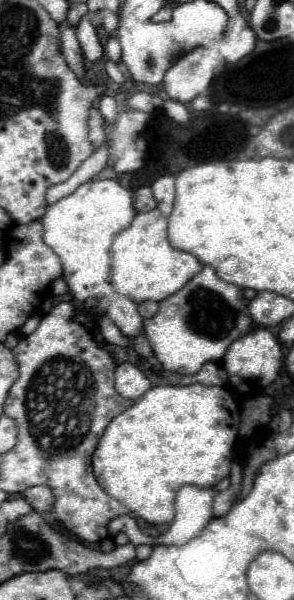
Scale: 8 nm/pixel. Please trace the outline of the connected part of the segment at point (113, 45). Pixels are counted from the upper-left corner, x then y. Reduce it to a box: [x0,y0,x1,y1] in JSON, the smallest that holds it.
[105,36,121,62]

